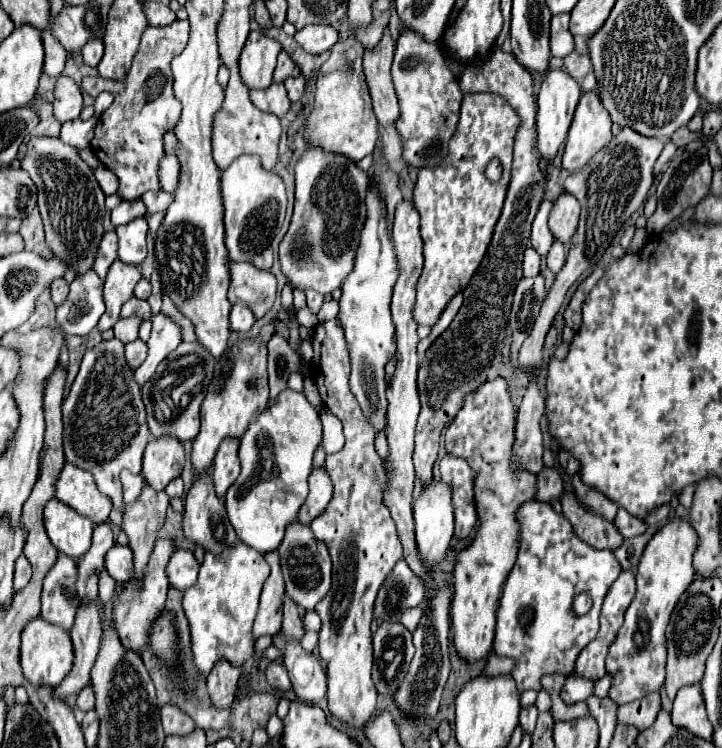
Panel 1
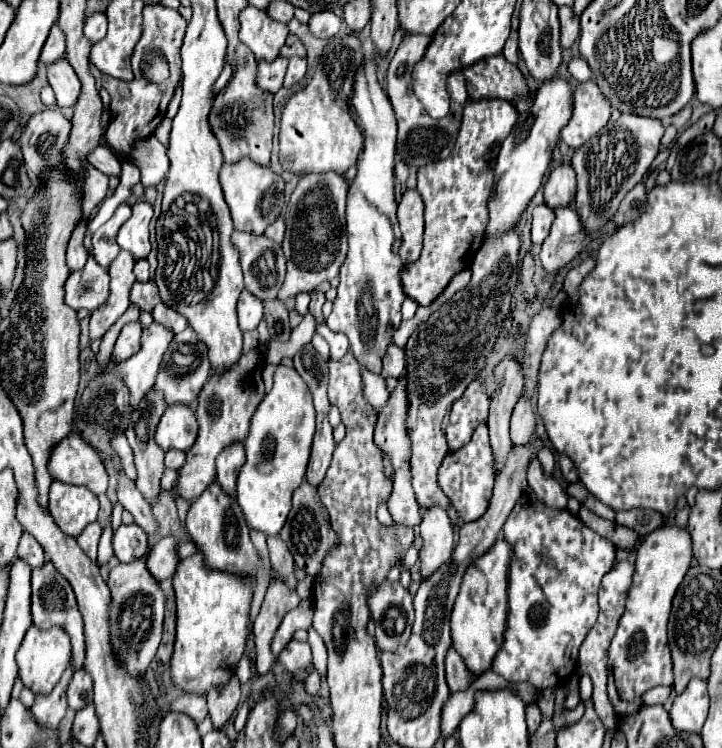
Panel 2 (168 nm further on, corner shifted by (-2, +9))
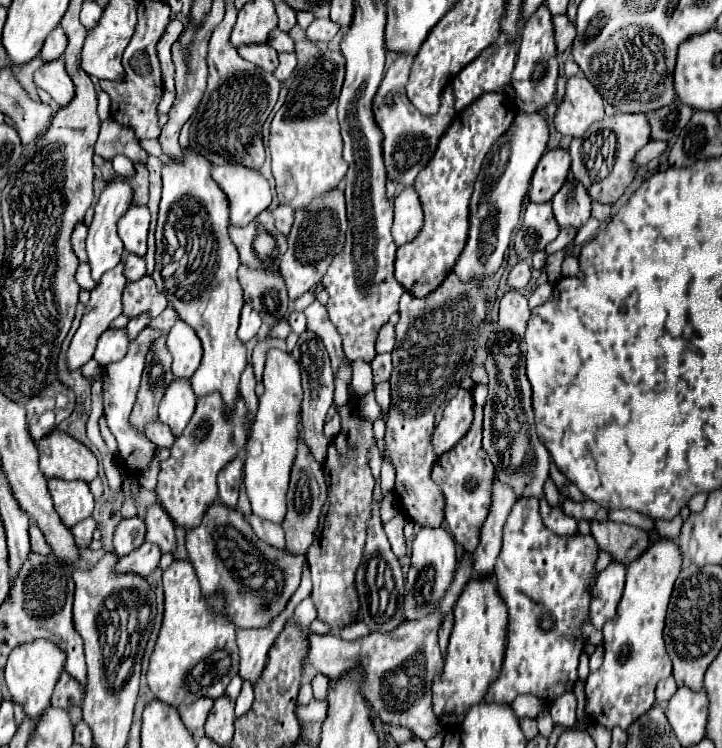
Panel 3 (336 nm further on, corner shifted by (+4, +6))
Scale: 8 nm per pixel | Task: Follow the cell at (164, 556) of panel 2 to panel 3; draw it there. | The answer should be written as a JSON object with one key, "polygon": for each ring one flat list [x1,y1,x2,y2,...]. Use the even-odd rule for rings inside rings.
{"polygon":[[144,542,140,548,132,550,128,556,120,556,116,560,116,566,114,566,114,572,116,574,126,574,126,572,132,572,132,574,138,574,138,576,148,576,152,570,158,568,158,560,160,560,162,552,156,544,152,542]]}

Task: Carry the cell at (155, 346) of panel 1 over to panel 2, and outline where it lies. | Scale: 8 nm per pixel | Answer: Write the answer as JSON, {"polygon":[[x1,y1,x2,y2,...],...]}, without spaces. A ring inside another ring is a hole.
{"polygon":[[154,321,142,333,140,351,120,365,120,375,132,395,132,405,138,405,152,389,158,373,158,365,172,339,174,339,174,331]]}

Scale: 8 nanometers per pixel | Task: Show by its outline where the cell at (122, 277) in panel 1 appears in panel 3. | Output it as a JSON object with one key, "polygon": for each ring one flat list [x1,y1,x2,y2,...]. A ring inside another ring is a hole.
{"polygon":[[122,262,108,270,102,280,98,282,96,286,96,292,90,294,90,300,86,304,86,314,82,316,82,324,80,328,76,330,76,336,72,338,70,342,70,348,66,352,66,366,68,370,78,370,80,366,84,366,92,356,94,356,94,350,96,350,96,340,100,338,100,334,110,326,110,322,122,314,122,292,124,292,124,286,126,286,126,276,124,276,124,266]]}

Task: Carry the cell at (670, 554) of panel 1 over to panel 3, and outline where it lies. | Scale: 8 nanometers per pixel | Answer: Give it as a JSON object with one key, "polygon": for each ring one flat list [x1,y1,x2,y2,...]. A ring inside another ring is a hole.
{"polygon":[[662,538,628,566,626,588,616,616,604,624,604,662,596,672,590,672,586,682,586,714,594,724,608,730,614,726,626,730,652,708,656,684,672,672,662,632,680,564,682,556,676,542]]}

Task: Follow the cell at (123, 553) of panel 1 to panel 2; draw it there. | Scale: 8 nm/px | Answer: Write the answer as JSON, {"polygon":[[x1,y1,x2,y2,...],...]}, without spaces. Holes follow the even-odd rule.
{"polygon":[[120,525,114,531,112,539,114,555,120,559,120,563,130,563,148,551,146,533,138,525]]}

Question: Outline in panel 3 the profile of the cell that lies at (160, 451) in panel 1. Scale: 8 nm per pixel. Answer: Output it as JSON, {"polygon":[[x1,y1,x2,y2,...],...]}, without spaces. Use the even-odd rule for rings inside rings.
{"polygon":[[172,380,160,402,160,420,170,426,174,436,180,436,196,408,196,394,190,380]]}

